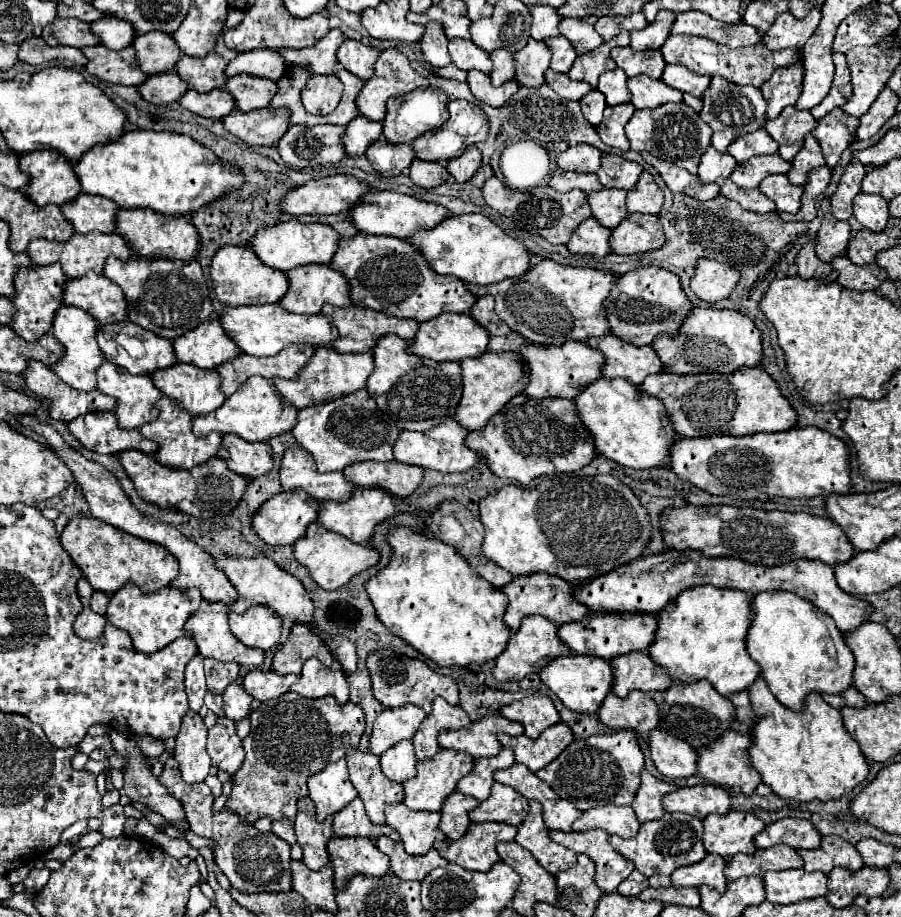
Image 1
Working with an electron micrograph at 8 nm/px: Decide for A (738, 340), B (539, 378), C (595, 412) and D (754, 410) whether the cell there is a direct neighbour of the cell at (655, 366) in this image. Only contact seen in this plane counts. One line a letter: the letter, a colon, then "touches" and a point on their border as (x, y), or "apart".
A: touches (659, 357)
B: touches (604, 360)
C: touches (622, 377)
D: touches (650, 376)

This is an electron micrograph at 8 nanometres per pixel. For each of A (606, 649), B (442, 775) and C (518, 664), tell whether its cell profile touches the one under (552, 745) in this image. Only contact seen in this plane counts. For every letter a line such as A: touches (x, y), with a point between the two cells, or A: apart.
A: apart
B: apart
C: apart

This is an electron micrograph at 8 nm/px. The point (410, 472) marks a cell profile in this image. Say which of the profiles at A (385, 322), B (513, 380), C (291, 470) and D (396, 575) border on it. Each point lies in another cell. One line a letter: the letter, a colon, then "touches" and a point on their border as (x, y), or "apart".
A: apart
B: apart
C: touches (348, 479)
D: apart

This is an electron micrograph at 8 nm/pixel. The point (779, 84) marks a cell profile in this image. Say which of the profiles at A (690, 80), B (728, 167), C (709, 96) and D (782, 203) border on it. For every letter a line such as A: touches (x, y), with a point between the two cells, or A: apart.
A: apart
B: apart
C: touches (764, 102)
D: apart

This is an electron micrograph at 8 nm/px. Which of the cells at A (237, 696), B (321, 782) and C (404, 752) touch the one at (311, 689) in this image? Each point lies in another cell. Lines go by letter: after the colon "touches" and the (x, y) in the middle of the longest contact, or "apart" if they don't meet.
A: apart
B: apart
C: apart

